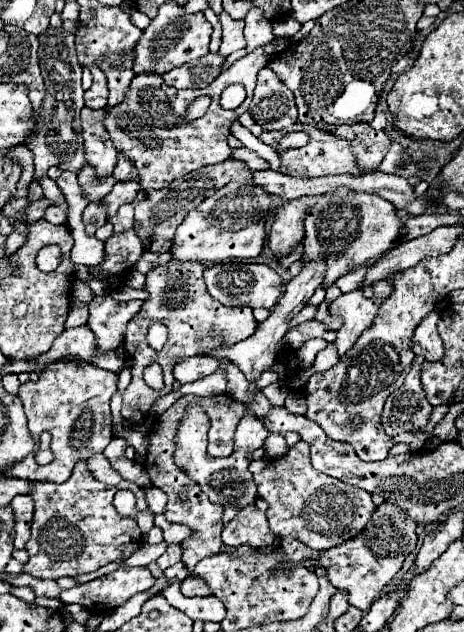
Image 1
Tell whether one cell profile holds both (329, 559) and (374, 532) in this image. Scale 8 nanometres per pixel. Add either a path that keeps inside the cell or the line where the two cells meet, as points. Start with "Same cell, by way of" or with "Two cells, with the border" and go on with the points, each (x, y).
Same cell, by way of (351, 546)

